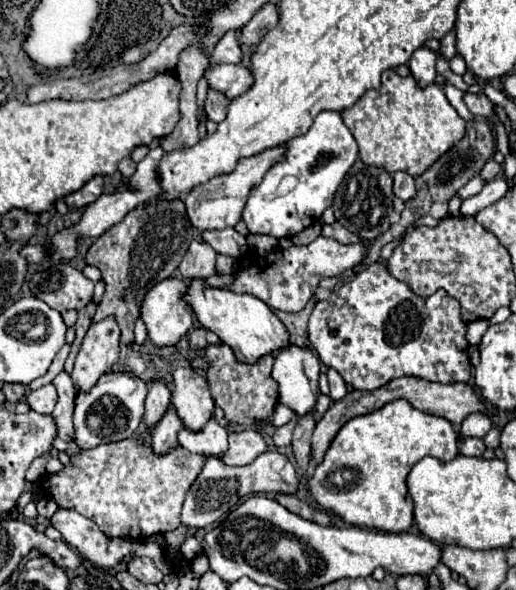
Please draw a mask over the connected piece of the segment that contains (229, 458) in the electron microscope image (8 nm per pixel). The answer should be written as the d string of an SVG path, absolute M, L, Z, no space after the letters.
M245 429L245 431L235 431L229 435L229 451L221 455L221 459L227 465L247 465L251 463L257 455L265 453L269 447L265 443L263 433Z

